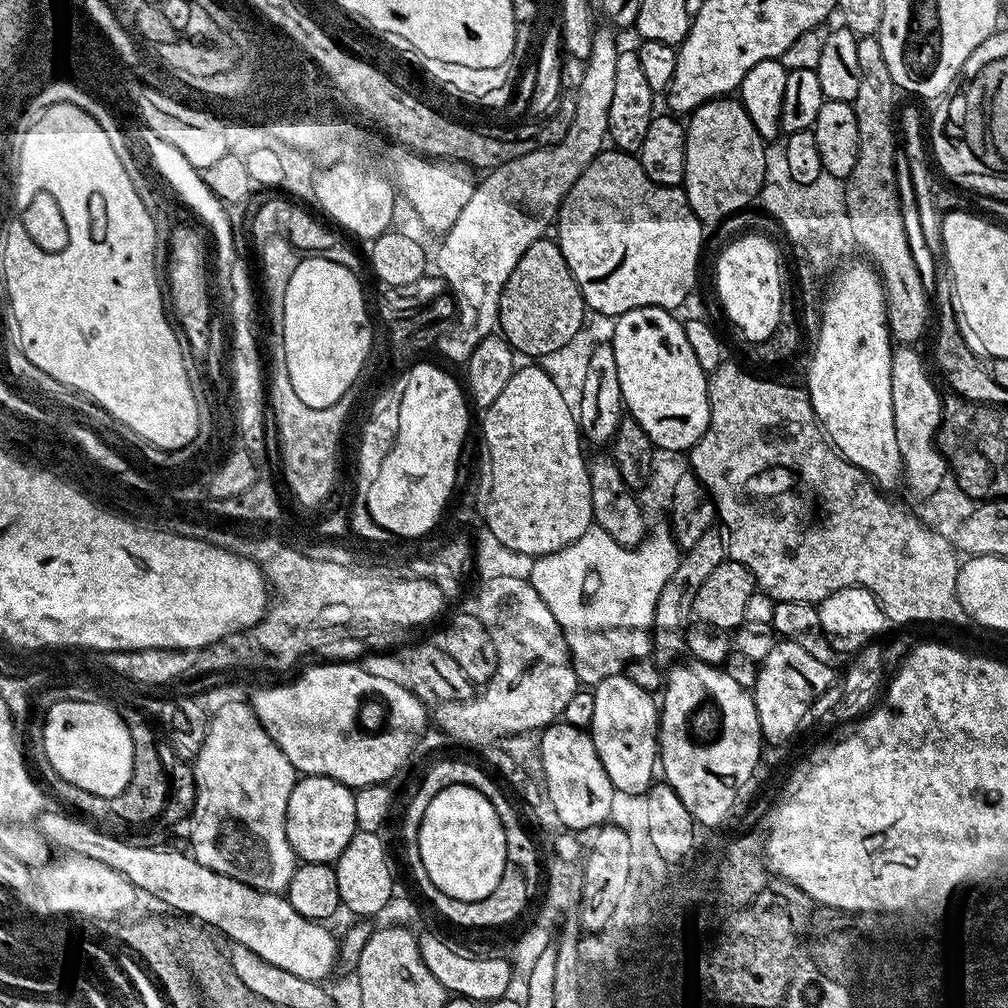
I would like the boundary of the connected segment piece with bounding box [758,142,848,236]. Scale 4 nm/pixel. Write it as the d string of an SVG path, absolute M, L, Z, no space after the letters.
M772 142L764 149L764 184L760 187L758 204L761 204L788 236L828 236L832 232L832 220L847 221L844 210L844 190L836 178L821 178L803 184L790 178L786 167L783 143Z

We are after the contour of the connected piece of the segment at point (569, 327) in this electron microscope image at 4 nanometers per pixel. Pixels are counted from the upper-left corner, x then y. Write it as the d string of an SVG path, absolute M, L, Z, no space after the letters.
M552 238L534 241L526 250L526 254L518 258L518 266L510 270L510 278L506 278L506 286L500 295L499 331L521 357L543 358L546 354L559 350L561 346L566 346L566 342L573 340L585 323L586 305L578 282L574 282L574 274L570 274L570 266L566 266L566 258L562 258L560 245Z

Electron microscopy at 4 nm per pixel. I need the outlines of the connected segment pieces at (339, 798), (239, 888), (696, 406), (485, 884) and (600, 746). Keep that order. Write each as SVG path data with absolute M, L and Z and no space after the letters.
M301 775L286 806L286 838L301 861L332 864L346 850L350 838L358 831L354 816L353 789L329 776Z
M42 812L38 827L55 847L60 846L67 853L74 852L100 860L123 875L133 888L157 896L168 907L165 909L191 918L217 933L225 932L229 941L248 947L265 962L281 967L298 978L324 982L331 974L332 967L337 967L337 937L332 937L331 930L321 921L302 918L302 914L298 914L298 910L294 910L283 895L263 892L226 874L210 870L187 851L167 852L164 848L128 844L60 812Z
M635 308L626 314L615 317L616 325L611 338L614 362L618 362L618 386L620 399L627 415L634 417L638 426L650 434L657 448L683 452L697 444L710 422L708 405L708 377L698 366L698 357L686 338L683 323L675 320L667 308Z
M471 783L449 784L446 790L442 790L442 794L438 794L434 798L434 802L430 802L430 806L426 806L426 814L422 814L420 819L418 850L422 854L422 866L426 866L426 874L430 874L430 882L434 882L434 886L438 886L438 890L442 890L442 894L446 894L450 898L465 900L466 902L474 902L475 900L486 898L486 894L490 894L494 890L494 886L498 886L505 868L509 867L508 843L506 842L506 834L502 830L502 822L496 813L496 808L480 793L479 788Z
M608 674L603 677L600 685L594 688L594 718L590 735L597 748L598 758L605 767L617 793L625 792L628 796L643 797L652 787L654 777L652 771L658 768L658 704L653 693L642 690L627 674Z

